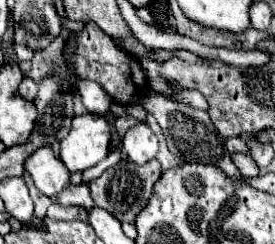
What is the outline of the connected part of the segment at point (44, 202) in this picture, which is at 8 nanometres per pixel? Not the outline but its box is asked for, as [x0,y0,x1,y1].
[26,180,52,218]

